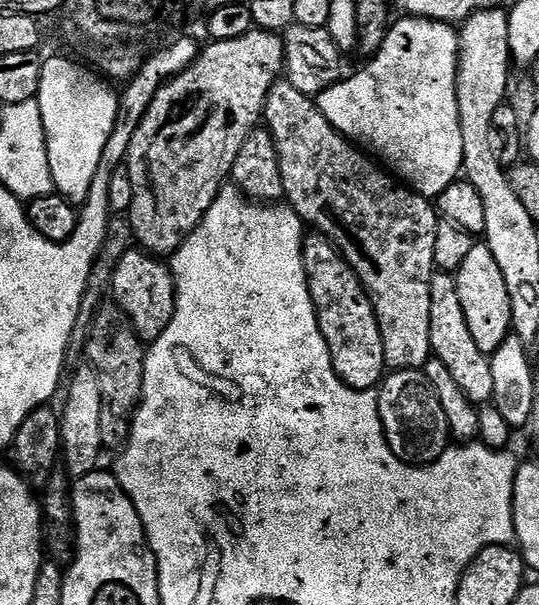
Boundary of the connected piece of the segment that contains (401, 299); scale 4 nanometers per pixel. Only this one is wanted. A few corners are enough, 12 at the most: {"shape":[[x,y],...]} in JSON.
{"shape":[[290,83],[262,120],[284,200],[423,369],[437,205]]}

